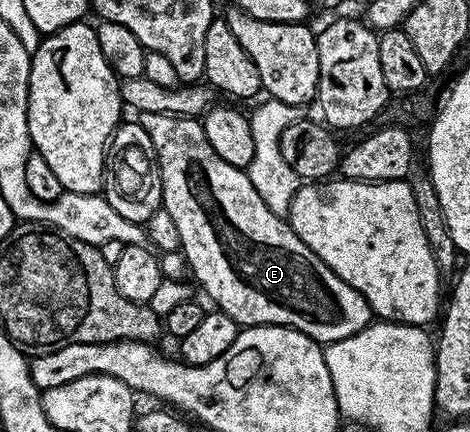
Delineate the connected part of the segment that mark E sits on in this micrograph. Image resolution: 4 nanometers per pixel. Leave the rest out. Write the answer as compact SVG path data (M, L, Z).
M139 113L138 122L142 125L142 129L146 129L146 133L150 133L150 141L154 141L156 164L160 167L158 187L162 192L162 207L163 210L170 213L170 217L174 217L174 225L178 225L178 237L180 238L187 270L190 275L193 275L200 282L201 289L216 302L213 304L219 310L225 311L237 325L243 325L244 327L263 327L265 325L269 327L292 327L295 331L306 333L321 345L337 343L346 337L357 335L363 327L367 327L373 322L374 316L369 303L361 297L358 291L353 289L351 283L346 282L342 277L338 277L338 273L334 273L334 269L330 269L302 242L298 237L298 233L294 233L294 229L287 218L275 215L268 208L266 201L262 201L262 197L258 197L258 189L254 189L247 170L222 161L222 157L218 157L218 153L214 153L214 149L206 141L204 124L199 118L183 115L163 115L162 113Z

